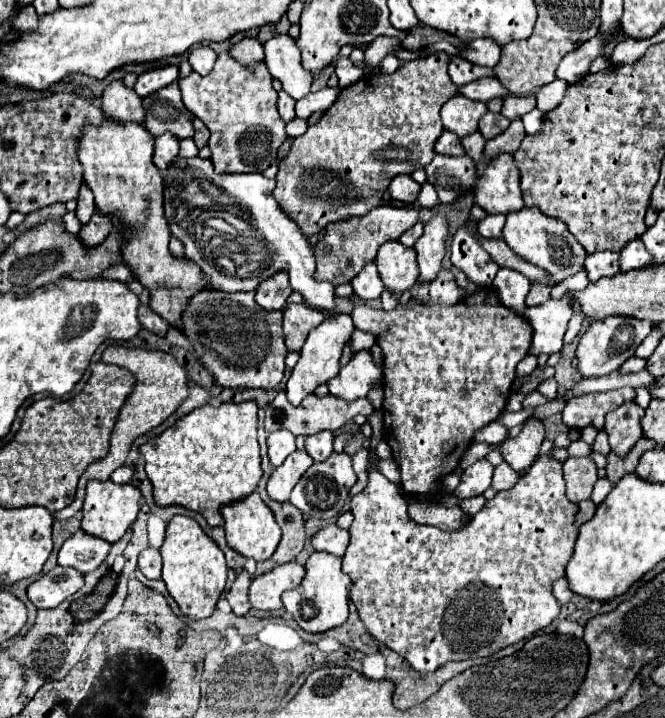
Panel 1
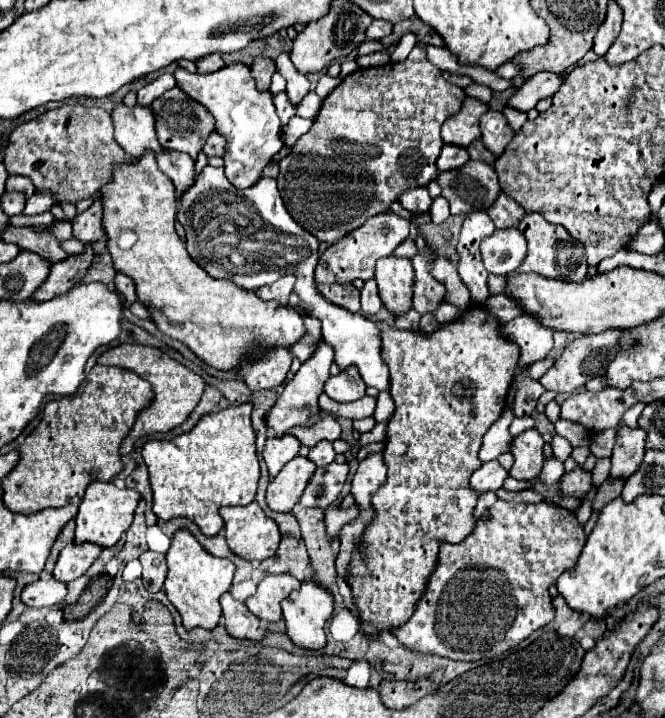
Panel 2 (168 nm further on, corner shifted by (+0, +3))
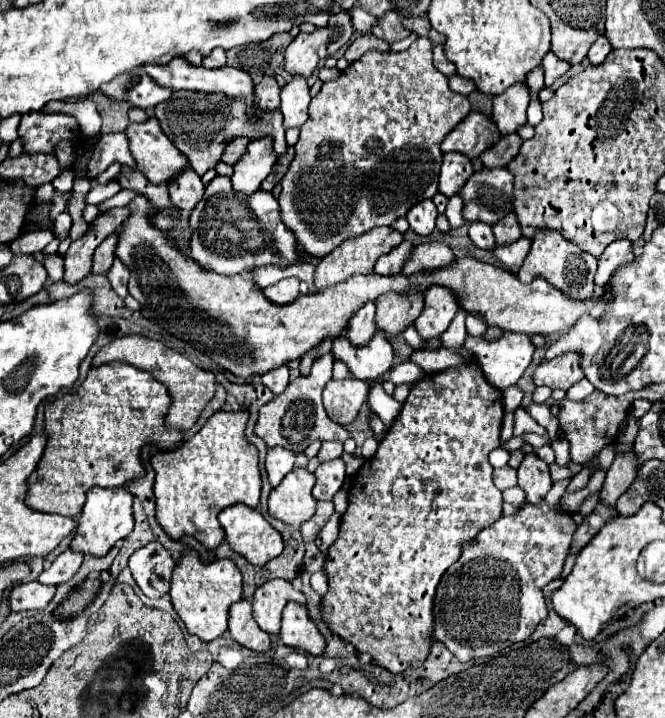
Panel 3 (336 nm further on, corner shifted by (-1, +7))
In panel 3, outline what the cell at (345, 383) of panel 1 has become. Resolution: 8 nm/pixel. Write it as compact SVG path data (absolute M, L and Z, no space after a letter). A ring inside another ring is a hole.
M347 377L341 381L331 379L323 389L323 405L327 415L339 425L353 423L355 415L367 399L371 383L373 381L363 381L355 377Z

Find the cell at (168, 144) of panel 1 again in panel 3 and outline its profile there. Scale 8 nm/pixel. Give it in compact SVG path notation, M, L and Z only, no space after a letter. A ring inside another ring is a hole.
M185 167L177 175L173 175L173 179L167 183L167 189L171 195L171 203L181 211L189 213L193 205L203 197L205 185L191 167Z

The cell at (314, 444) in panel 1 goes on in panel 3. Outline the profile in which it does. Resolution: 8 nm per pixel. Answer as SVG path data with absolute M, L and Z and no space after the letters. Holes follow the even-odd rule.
M323 441L317 459L319 459L319 463L325 463L325 461L331 461L331 459L341 457L341 453L343 453L343 443L337 443L337 441Z

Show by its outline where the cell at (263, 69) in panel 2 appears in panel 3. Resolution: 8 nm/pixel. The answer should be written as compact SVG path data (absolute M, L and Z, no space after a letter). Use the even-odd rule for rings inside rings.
M263 77L257 85L255 85L255 93L257 93L257 103L263 111L275 109L279 107L279 85L275 81L275 77Z

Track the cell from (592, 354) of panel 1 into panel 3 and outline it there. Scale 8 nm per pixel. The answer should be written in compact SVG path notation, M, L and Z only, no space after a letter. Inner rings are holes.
M569 351L551 361L543 361L537 367L533 381L535 381L535 385L547 385L551 389L567 391L571 385L575 385L583 377L585 375L581 369L581 355Z

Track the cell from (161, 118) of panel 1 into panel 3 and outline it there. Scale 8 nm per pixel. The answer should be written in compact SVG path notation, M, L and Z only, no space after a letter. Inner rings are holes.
M173 91L169 101L159 103L153 109L155 117L161 123L161 129L165 135L173 141L173 145L187 157L189 167L203 175L207 169L215 167L215 163L221 157L221 145L225 141L231 141L233 137L261 137L271 135L275 141L277 157L285 153L285 129L283 129L283 115L279 109L269 111L267 117L261 117L261 111L257 109L259 125L245 125L245 101L229 101L229 97L221 95L207 95L201 91Z

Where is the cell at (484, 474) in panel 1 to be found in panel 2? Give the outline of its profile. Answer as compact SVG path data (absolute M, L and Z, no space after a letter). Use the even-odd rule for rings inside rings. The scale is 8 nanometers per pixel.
M488 461L472 473L470 485L472 485L472 489L476 489L476 493L498 491L504 485L506 477L508 477L508 471L498 461Z

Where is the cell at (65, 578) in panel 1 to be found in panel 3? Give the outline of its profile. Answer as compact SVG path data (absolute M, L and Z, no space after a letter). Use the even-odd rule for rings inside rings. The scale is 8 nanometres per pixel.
M27 581L13 587L9 595L11 611L27 611L27 609L45 609L55 595L53 585L43 585L39 581Z

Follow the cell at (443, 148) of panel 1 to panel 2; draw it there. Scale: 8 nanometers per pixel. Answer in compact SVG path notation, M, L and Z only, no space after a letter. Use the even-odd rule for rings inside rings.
M444 145L442 153L438 157L438 171L448 171L448 169L458 169L468 163L468 151L464 147L456 145Z

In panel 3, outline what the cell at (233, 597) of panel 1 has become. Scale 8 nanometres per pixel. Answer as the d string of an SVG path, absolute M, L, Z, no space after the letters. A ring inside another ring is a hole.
M241 599L229 609L229 635L243 647L253 651L267 651L271 647L269 633L265 633L251 617L251 603Z

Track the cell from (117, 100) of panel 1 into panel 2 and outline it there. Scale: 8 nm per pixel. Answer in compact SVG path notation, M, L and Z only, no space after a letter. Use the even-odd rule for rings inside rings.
M118 105L112 111L112 119L116 129L116 141L132 159L140 159L146 151L164 151L164 147L160 147L160 143L156 141L154 113L150 109L140 105Z

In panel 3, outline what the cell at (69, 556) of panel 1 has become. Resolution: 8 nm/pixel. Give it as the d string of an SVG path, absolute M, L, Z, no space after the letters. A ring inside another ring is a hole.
M67 549L39 575L39 581L45 583L45 585L65 583L65 581L69 581L79 571L83 559L85 559L85 555L73 553L71 549Z

